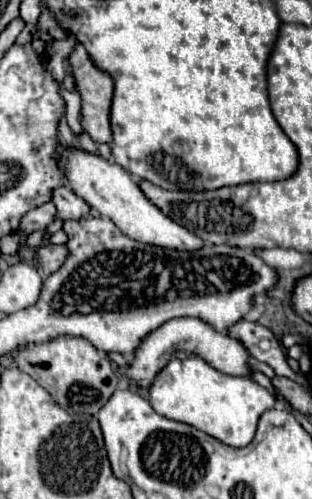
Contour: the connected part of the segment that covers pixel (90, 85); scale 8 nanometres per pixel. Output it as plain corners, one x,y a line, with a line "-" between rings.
77,44
73,52
67,56
73,80
75,80
75,92
81,96
81,126
83,130
93,138
93,142
111,142
111,126
109,126
109,106
113,96
113,80
95,68
95,64
89,60
89,54
83,44

